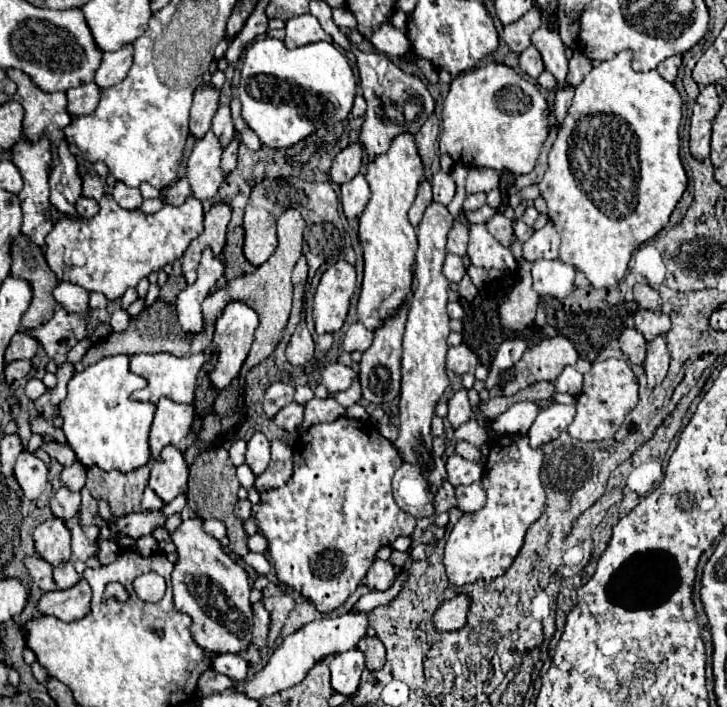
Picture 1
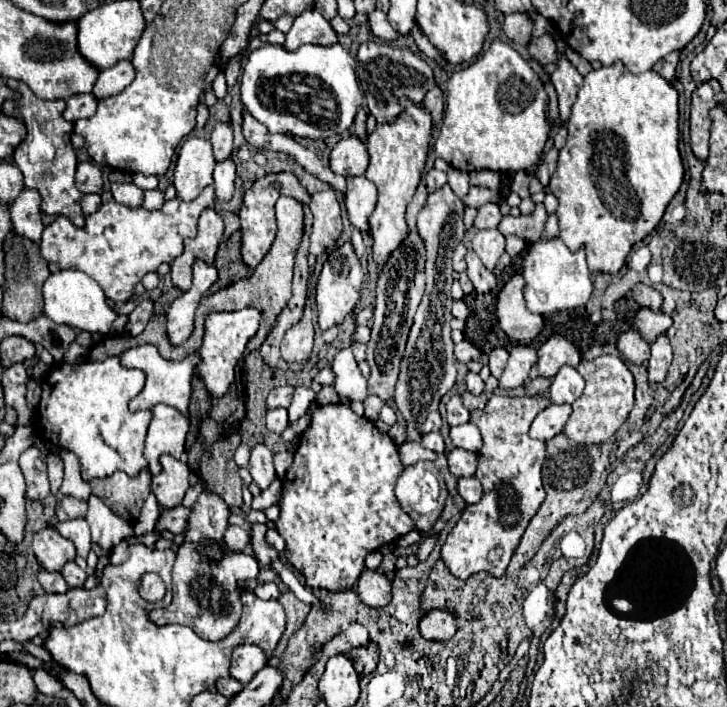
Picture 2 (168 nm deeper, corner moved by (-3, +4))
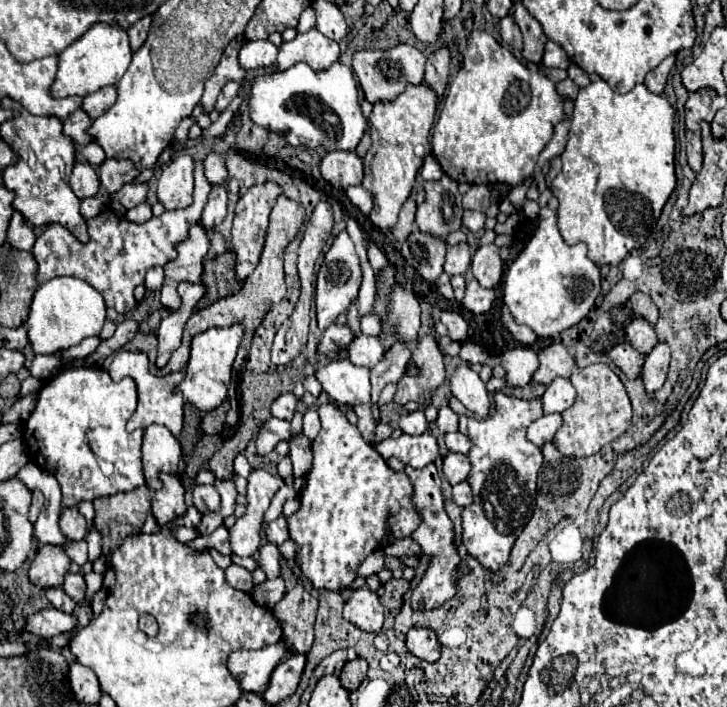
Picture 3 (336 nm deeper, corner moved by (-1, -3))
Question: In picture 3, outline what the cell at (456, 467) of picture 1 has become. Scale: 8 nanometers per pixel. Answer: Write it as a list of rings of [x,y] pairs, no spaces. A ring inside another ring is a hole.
[[[447,453],[443,459],[443,473],[451,485],[457,485],[467,479],[471,471],[471,463],[461,453]]]

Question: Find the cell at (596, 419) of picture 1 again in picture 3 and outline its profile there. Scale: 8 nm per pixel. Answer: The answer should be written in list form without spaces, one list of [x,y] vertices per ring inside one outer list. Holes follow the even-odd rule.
[[[603,363],[579,369],[571,375],[571,383],[577,391],[577,399],[567,411],[561,413],[563,425],[553,443],[567,457],[589,457],[627,431],[631,425],[631,401],[621,379]]]

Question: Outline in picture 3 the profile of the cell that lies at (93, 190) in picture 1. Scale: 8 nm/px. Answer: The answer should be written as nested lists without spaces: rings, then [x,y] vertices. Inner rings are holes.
[[[75,163],[73,173],[71,173],[71,189],[79,199],[87,199],[87,197],[95,197],[99,191],[99,175],[95,173],[95,169],[89,163]]]

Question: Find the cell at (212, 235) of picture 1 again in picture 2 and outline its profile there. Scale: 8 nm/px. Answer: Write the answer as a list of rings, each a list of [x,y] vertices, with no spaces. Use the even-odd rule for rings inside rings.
[[[207,208],[199,218],[199,234],[191,240],[191,248],[197,258],[205,260],[207,264],[213,264],[219,242],[223,238],[223,218],[213,208]]]

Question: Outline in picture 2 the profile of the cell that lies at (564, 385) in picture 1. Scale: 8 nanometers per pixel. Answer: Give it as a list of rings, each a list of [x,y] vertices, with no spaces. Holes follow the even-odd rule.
[[[563,366],[557,372],[557,376],[553,376],[553,384],[549,388],[551,400],[555,404],[565,404],[565,402],[571,404],[571,402],[575,402],[581,396],[583,386],[585,386],[583,376],[575,368]]]

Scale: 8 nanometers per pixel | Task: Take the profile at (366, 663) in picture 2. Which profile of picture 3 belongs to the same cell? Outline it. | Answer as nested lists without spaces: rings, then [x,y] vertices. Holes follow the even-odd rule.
[[[357,657],[357,659],[345,663],[345,667],[339,675],[339,681],[347,691],[355,691],[365,677],[367,677],[367,663],[365,663],[365,659]]]

